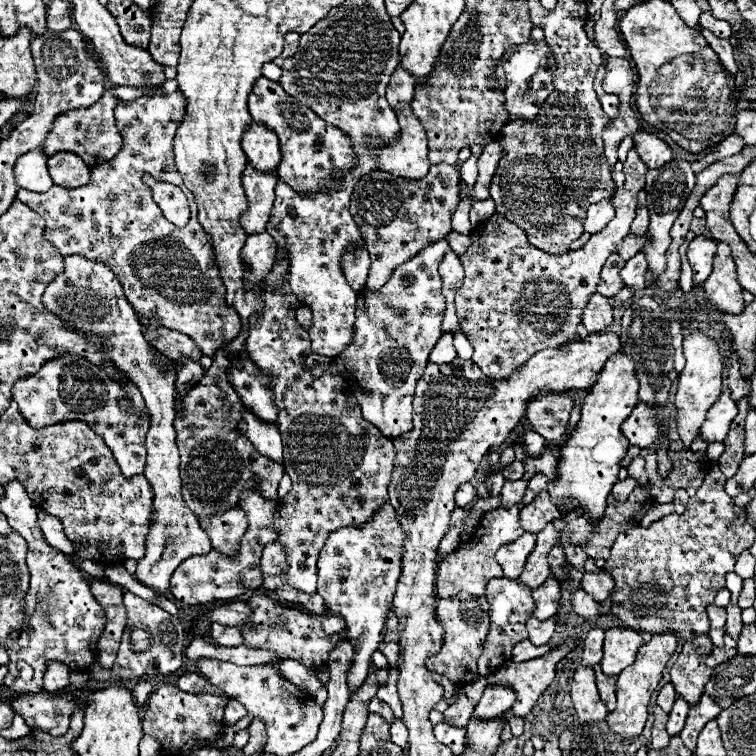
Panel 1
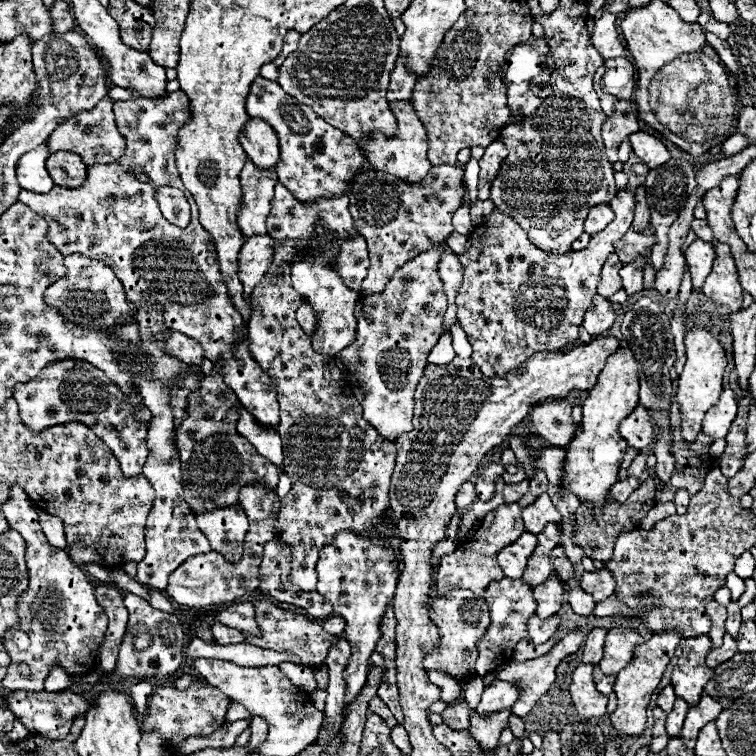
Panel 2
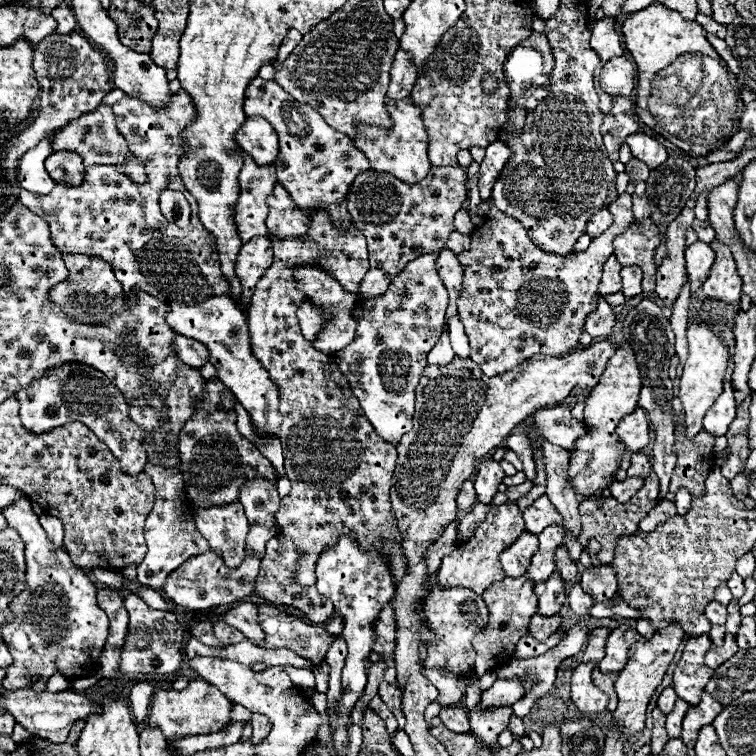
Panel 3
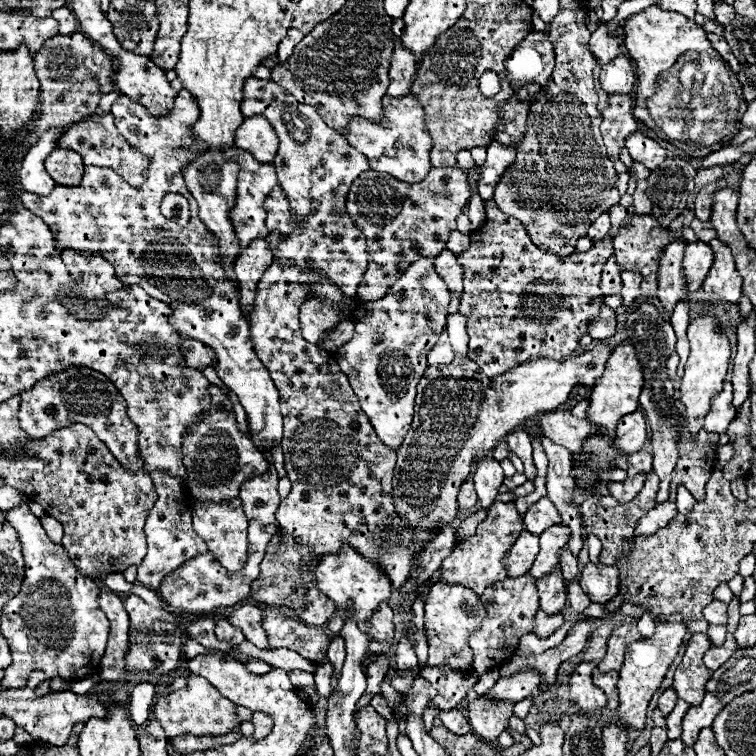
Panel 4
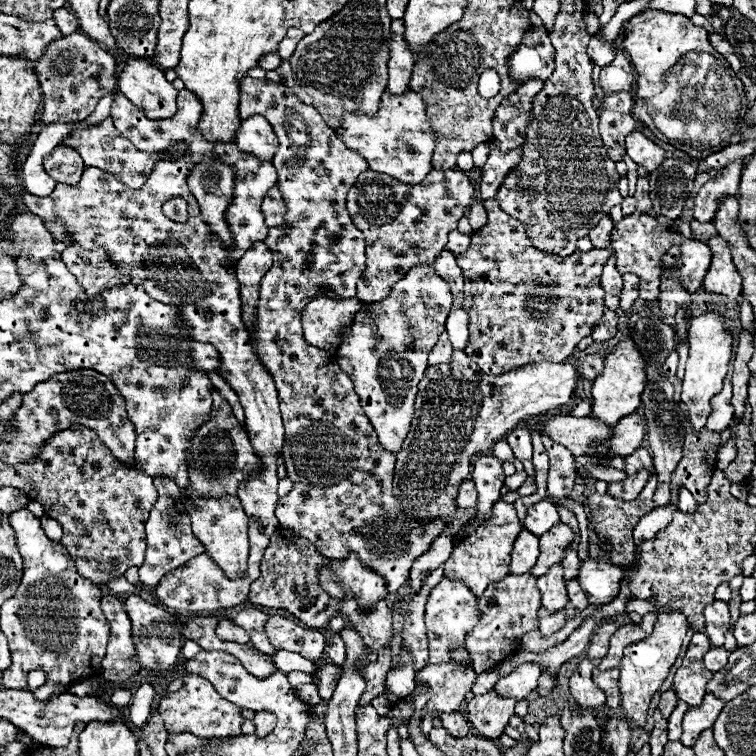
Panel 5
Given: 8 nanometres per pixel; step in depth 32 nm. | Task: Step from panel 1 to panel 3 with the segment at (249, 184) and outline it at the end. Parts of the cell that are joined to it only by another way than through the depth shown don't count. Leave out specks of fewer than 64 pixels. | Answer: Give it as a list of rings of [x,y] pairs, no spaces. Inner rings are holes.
[[[242,152],[242,172],[240,172],[240,200],[236,204],[236,230],[244,244],[256,236],[268,236],[266,200],[276,186],[276,168],[260,168],[246,152]]]

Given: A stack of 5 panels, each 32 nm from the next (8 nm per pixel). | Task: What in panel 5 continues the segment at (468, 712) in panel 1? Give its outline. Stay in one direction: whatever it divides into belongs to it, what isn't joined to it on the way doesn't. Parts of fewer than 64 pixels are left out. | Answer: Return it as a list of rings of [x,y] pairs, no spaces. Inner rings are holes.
[[[462,712],[458,714],[444,714],[442,716],[442,726],[450,732],[450,736],[468,736],[470,734],[470,724]]]

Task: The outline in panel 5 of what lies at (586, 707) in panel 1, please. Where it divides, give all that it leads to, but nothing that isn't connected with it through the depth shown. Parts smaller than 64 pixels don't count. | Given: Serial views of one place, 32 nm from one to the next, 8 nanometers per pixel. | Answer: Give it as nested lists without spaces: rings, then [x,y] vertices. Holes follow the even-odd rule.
[[[584,658],[578,664],[578,670],[570,676],[570,694],[586,710],[594,710],[598,706],[604,706],[604,702],[606,702],[604,690],[600,690],[592,682],[592,670],[596,666],[598,666],[598,660],[586,660]]]

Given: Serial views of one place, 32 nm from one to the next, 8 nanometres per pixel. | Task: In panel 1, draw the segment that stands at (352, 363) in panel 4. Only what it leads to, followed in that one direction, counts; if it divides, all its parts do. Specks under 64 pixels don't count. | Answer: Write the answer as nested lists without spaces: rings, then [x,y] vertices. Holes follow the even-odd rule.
[[[438,240],[398,266],[382,290],[360,292],[354,340],[336,356],[336,366],[352,386],[364,418],[392,440],[412,430],[412,392],[424,374],[428,354],[442,336],[446,300],[440,292],[438,264],[448,250],[448,242]]]

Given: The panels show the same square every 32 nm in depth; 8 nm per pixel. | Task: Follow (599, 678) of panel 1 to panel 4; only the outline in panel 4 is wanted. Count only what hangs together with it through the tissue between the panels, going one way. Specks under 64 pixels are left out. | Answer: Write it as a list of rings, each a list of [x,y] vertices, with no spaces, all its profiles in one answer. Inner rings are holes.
[[[596,668],[596,672],[592,674],[592,680],[598,688],[602,688],[608,696],[608,708],[610,710],[616,710],[618,708],[618,688],[616,688],[616,682],[618,682],[618,672],[600,672]]]

